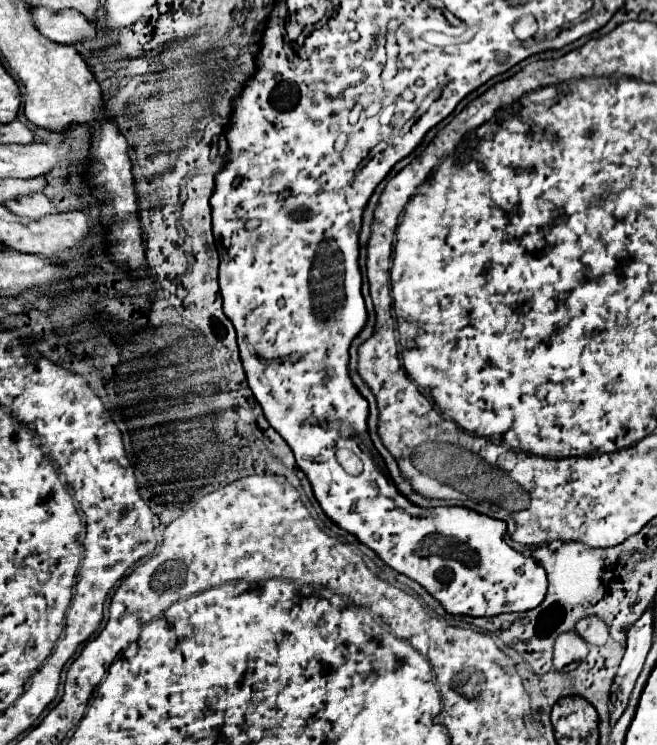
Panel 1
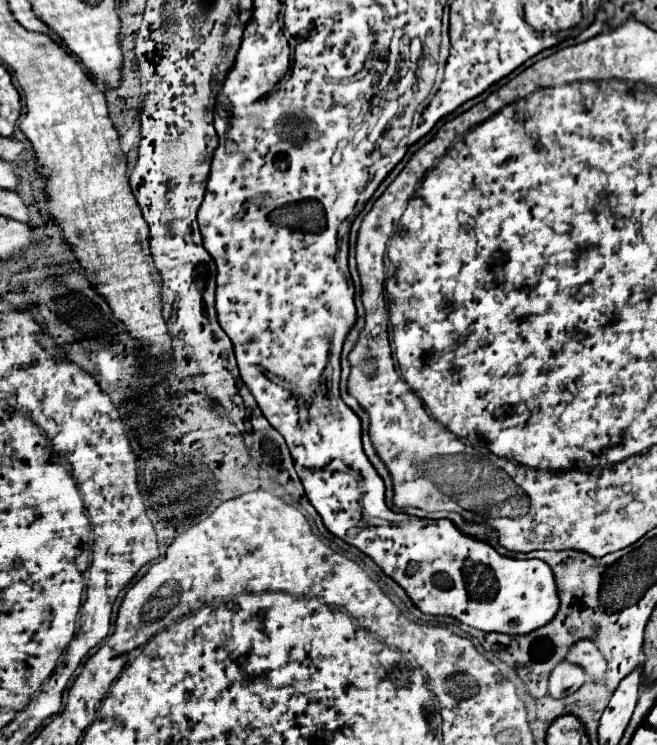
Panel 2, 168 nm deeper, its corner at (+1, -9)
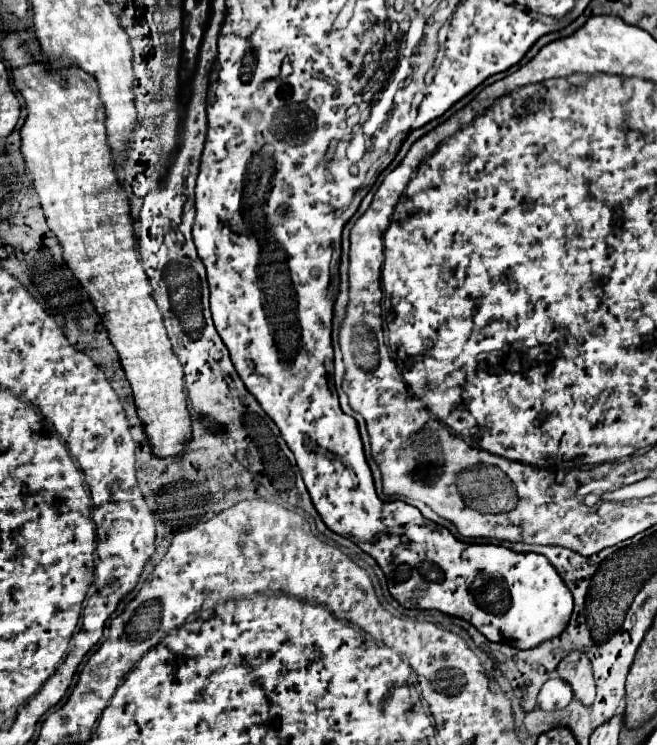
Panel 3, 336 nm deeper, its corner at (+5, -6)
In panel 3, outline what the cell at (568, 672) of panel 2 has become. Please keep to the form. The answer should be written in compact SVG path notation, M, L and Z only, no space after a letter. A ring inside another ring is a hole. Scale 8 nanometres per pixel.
M551 678L543 684L537 698L537 706L541 710L561 710L571 700L573 700L573 690L569 688L569 684L563 682L561 678Z

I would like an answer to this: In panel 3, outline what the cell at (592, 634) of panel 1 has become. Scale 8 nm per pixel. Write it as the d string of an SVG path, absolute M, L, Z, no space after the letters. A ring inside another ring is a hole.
M571 652L569 656L565 656L557 666L557 674L571 686L573 696L581 700L583 706L593 704L595 680L591 674L591 662L583 652Z

